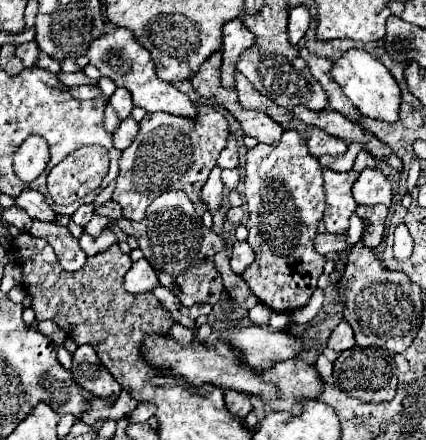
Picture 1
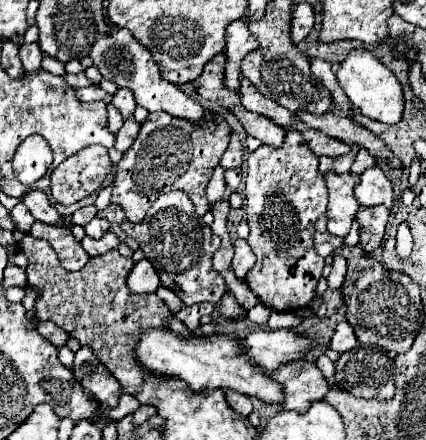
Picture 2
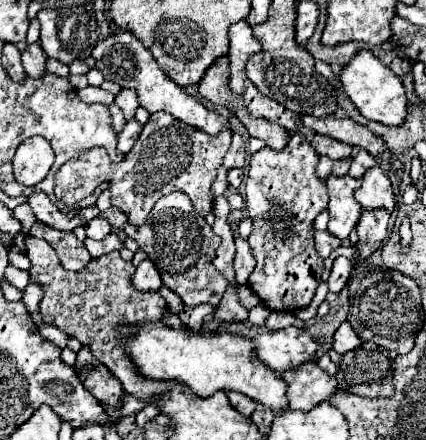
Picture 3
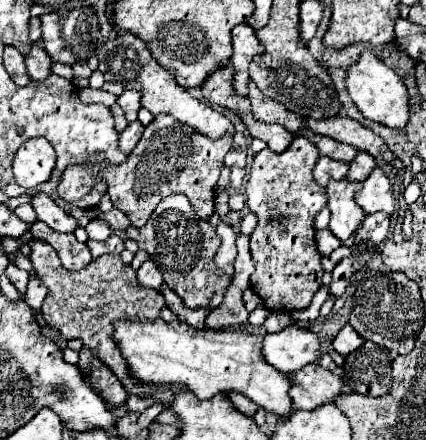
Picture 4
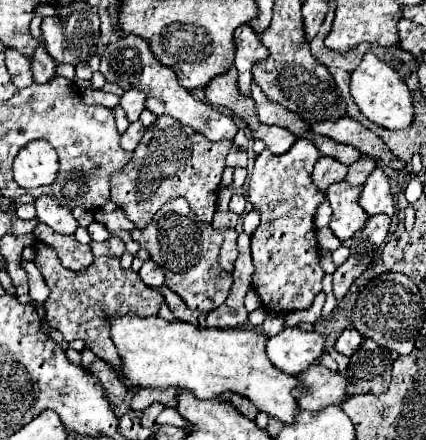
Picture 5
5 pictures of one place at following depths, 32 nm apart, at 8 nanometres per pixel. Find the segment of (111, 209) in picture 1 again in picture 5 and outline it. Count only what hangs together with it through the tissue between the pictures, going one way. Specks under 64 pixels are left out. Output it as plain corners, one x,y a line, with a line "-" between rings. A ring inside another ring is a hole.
98,210
94,214
94,220
102,222
112,234
118,234
120,230
132,230
134,228
134,224
124,216
122,210
114,210
114,212
102,212
102,210

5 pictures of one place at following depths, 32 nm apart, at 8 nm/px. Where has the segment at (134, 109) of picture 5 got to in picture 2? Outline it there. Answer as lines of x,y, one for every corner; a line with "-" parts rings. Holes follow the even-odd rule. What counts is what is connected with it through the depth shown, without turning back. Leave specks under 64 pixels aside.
118,88
118,92
112,96
112,104
118,108
118,112
122,114
122,118
130,118
134,108
136,108
136,102
134,102
134,96
128,88

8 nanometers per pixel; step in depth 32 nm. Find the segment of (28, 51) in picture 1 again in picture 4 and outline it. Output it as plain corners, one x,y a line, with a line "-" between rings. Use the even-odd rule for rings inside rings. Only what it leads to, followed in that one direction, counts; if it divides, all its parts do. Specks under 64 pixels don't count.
40,42
32,44
32,50
24,56
24,62
26,62
26,70
32,80
44,80
50,74
52,58
46,54

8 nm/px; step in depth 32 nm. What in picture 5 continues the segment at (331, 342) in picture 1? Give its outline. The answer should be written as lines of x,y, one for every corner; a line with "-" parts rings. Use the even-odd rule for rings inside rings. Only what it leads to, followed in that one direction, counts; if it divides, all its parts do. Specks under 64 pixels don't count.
348,326
348,328
338,336
338,340
336,340
336,344
334,344
334,350
340,352
340,354
344,354
344,356
350,356
354,350
360,348
360,344
362,344
362,336
360,336
352,326

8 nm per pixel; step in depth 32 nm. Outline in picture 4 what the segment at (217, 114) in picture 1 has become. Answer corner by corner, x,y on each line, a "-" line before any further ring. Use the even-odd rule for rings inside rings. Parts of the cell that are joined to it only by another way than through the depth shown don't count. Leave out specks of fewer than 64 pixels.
168,114
154,116
154,120
144,128
144,134
142,134
140,142
136,144
136,148
130,152
128,160
118,164
118,166
112,166
112,174
106,180
110,200
118,210
122,210
130,218
132,226
140,228
146,224
152,210
156,208
156,204
162,198
176,194
176,192
182,192
190,198
190,204
196,210
196,214
206,220
214,212
214,204
212,204
214,184
220,176
220,168
224,166
224,156
230,150
230,146
232,146
232,136
220,136
220,140
208,140
208,136
196,132
194,128
188,128
186,124
180,124
178,120
174,120

